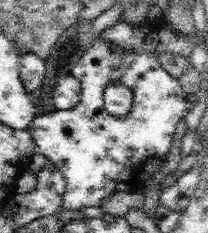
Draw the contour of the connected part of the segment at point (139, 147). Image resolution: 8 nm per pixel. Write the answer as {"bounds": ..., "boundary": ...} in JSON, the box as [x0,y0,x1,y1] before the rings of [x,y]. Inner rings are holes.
{"bounds":[28,37,188,212],"boundary":[[[97,37],[95,41],[89,46],[89,49],[85,51],[85,53],[81,56],[79,63],[77,63],[76,67],[72,69],[72,75],[80,82],[81,85],[81,101],[79,104],[75,105],[73,109],[63,109],[53,111],[53,113],[49,113],[47,115],[39,115],[33,118],[33,121],[30,123],[28,131],[31,133],[35,144],[37,145],[38,152],[45,155],[53,165],[57,167],[57,170],[61,171],[63,174],[66,190],[65,197],[63,197],[63,210],[67,210],[71,212],[81,211],[84,207],[100,207],[103,204],[103,201],[113,195],[113,193],[117,193],[117,188],[121,188],[121,193],[125,193],[126,190],[142,190],[145,185],[145,181],[149,181],[151,177],[153,177],[153,173],[161,167],[161,163],[163,160],[169,155],[169,150],[173,145],[173,136],[175,135],[175,130],[177,124],[181,119],[184,119],[186,113],[188,112],[186,103],[187,103],[187,94],[184,93],[181,85],[178,83],[178,79],[175,77],[171,77],[163,67],[161,67],[161,63],[157,60],[157,54],[153,54],[151,52],[145,52],[143,50],[121,50],[119,46],[113,46],[113,42],[109,42],[109,40],[105,40],[105,38]],[[121,82],[125,86],[129,86],[133,91],[134,99],[133,99],[133,108],[130,112],[129,116],[125,117],[115,117],[103,107],[103,98],[104,98],[104,90],[111,83]]]}

